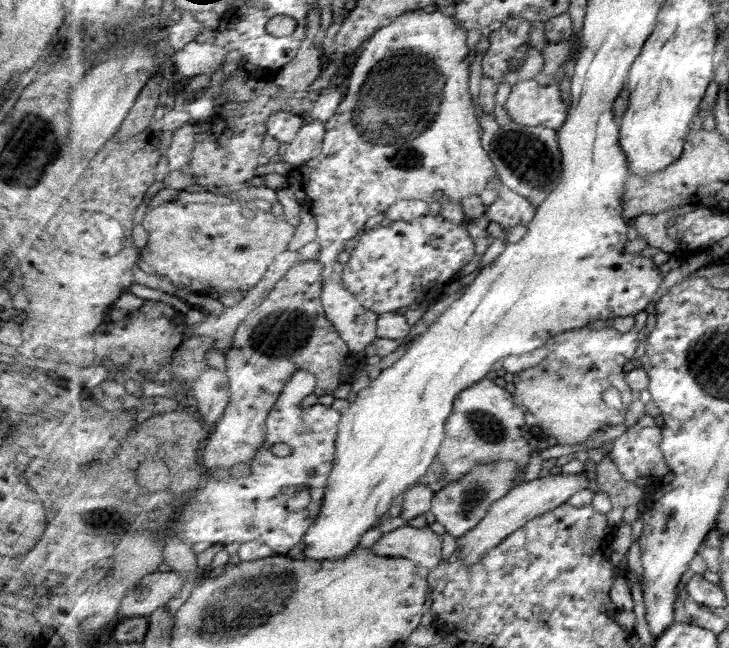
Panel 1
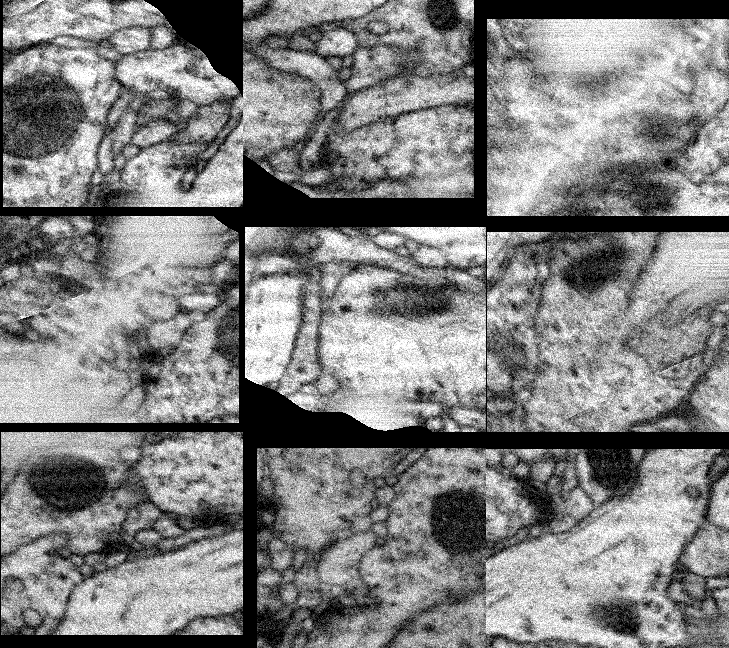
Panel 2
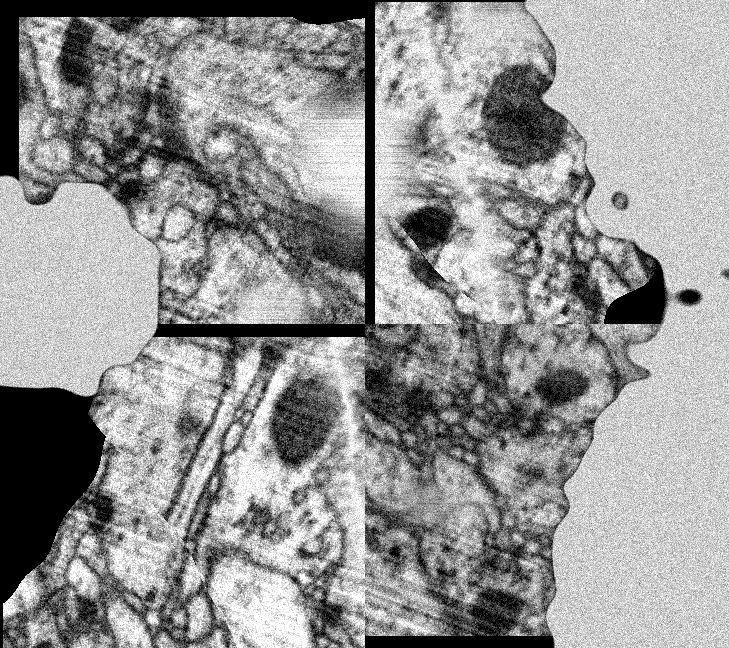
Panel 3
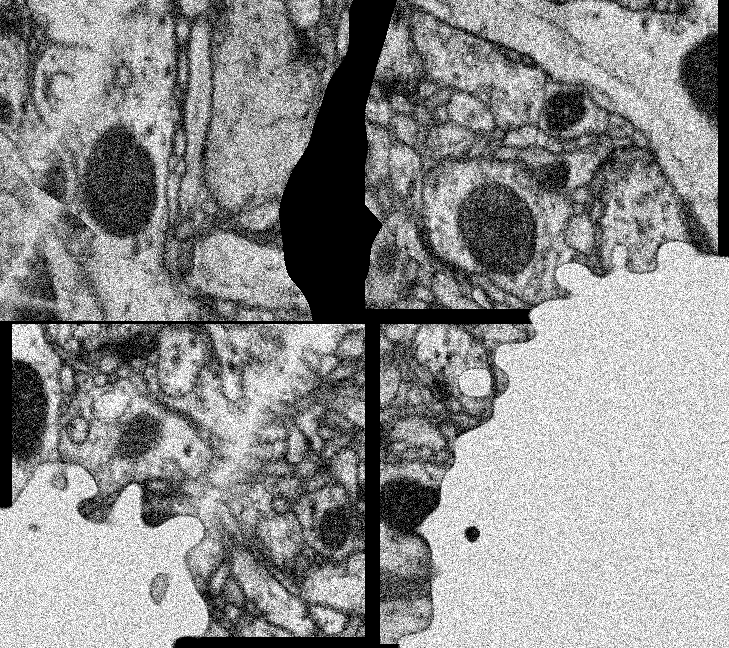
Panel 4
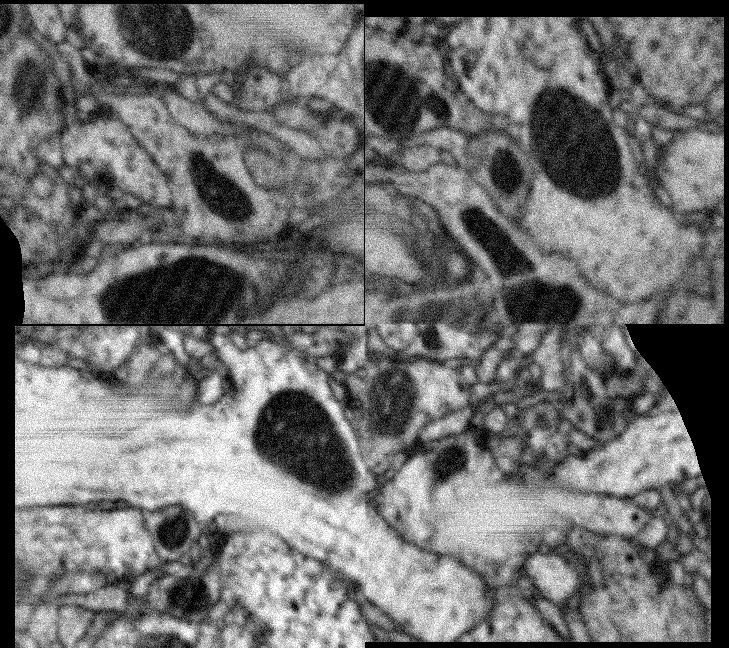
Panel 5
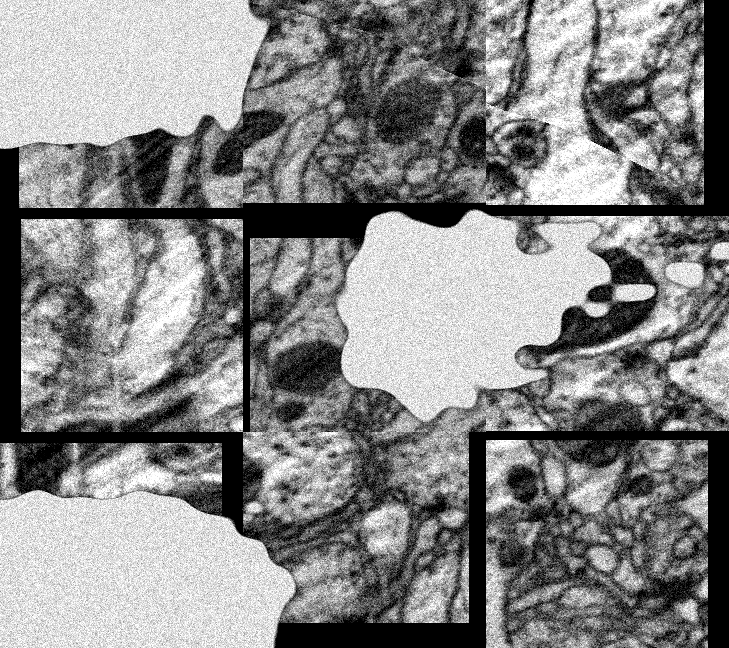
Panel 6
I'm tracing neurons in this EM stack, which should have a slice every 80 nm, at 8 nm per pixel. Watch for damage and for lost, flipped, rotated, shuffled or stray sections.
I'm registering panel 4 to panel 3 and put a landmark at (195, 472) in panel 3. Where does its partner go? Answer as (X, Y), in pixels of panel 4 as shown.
(201, 95)

